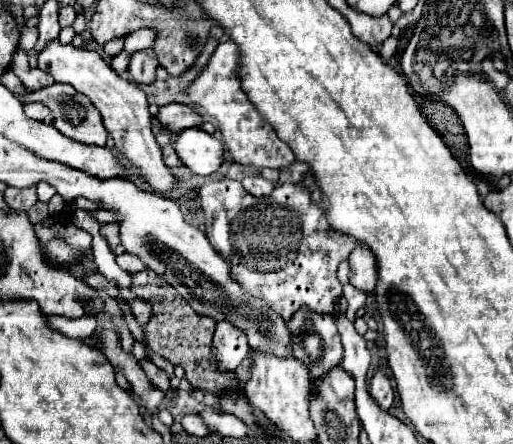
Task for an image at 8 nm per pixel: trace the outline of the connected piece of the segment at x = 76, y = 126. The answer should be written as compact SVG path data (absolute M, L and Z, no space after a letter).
M54 83L50 87L44 87L44 89L38 89L38 91L28 91L26 89L26 93L22 95L22 103L32 103L32 101L42 101L52 111L54 125L62 135L66 135L74 141L86 143L86 145L106 145L108 131L102 125L100 113L96 111L96 107L92 107L90 99L86 95L80 95L72 85Z

